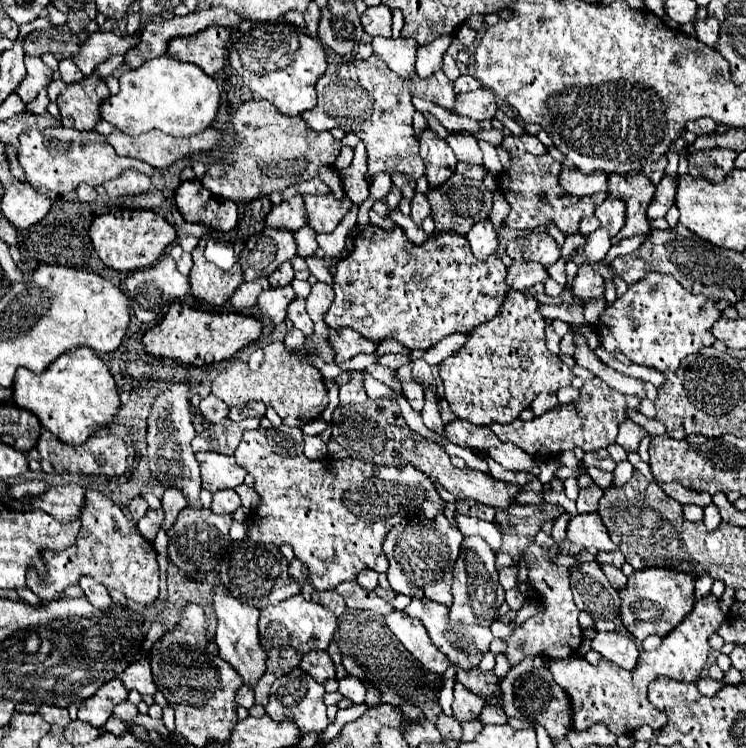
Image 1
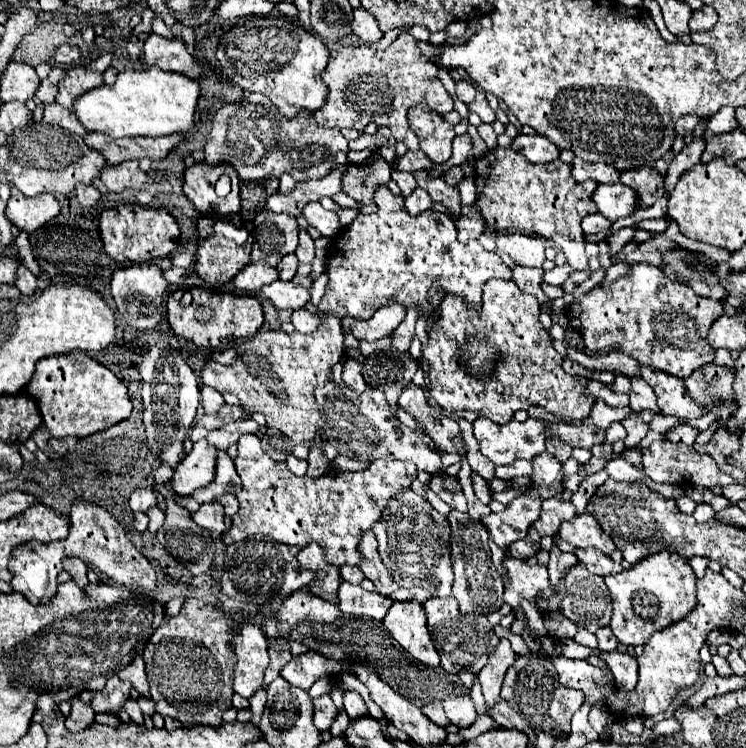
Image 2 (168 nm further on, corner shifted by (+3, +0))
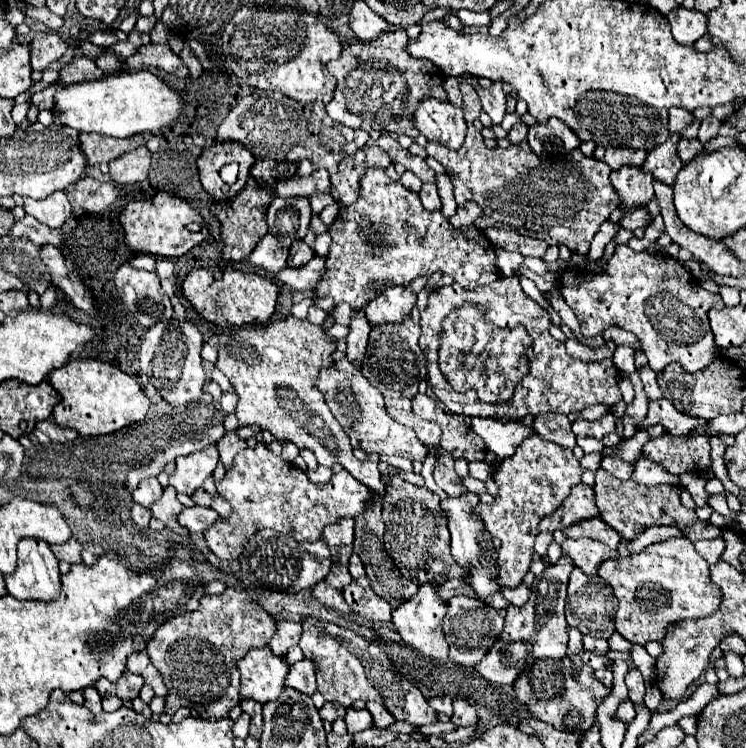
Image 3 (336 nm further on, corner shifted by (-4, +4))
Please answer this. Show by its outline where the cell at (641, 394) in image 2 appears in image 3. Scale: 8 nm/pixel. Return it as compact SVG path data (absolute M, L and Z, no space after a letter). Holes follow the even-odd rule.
M659 399L659 401L649 401L649 413L643 419L643 423L637 425L637 429L641 431L655 423L663 425L665 431L671 435L689 435L697 427L705 427L709 421L687 417L685 413L679 413L667 399Z

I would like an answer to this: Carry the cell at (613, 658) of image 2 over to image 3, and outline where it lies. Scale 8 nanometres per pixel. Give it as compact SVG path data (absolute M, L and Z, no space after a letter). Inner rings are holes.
M639 669L629 671L627 677L625 677L625 683L627 683L627 689L629 689L629 699L633 701L635 711L637 711L639 705L645 705L645 703L643 703L643 697L645 697L645 683L643 683L643 677L641 677Z

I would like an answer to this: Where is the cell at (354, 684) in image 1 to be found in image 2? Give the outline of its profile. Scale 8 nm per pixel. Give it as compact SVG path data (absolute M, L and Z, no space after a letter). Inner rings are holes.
M348 689L344 691L344 709L350 715L350 719L358 719L358 717L368 715L368 709L366 709L362 697L356 691L348 691Z

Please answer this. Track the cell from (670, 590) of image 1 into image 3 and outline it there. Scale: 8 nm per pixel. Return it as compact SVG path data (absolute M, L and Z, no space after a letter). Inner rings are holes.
M675 537L667 541L659 541L653 545L647 545L641 553L607 559L603 565L599 565L597 575L605 579L619 601L619 609L615 613L615 627L621 637L625 637L631 643L645 645L649 641L663 641L667 629L673 623L679 623L683 619L701 619L717 611L721 605L721 589L711 581L709 565L707 561L693 549L693 543L687 537Z

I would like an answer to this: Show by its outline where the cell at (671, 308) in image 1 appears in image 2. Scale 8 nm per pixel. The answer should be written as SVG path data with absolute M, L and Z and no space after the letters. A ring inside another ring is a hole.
M648 263L632 265L630 277L594 287L566 309L570 325L582 333L592 353L616 347L616 351L626 353L638 363L656 367L678 379L688 377L694 369L714 359L714 349L708 345L706 335L722 313L720 301L698 297L688 285L668 279L658 267Z

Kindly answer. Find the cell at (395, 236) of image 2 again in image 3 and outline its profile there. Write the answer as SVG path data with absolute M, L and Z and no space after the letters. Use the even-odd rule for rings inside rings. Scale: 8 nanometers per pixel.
M367 169L361 177L359 199L353 205L339 209L337 219L329 225L329 233L333 241L325 259L327 271L315 287L315 293L317 297L333 297L335 303L349 303L351 309L361 309L391 285L409 285L415 277L433 275L435 271L459 277L459 285L465 289L475 289L499 279L495 249L479 229L473 225L467 229L455 229L441 211L425 211L419 195L405 189L399 181L391 181L383 169Z

